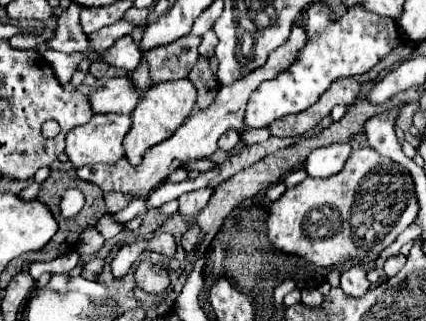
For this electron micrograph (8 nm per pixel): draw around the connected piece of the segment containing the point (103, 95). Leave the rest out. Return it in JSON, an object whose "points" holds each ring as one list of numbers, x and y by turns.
{"points":[[127,72,123,76,109,78,101,88,97,88,91,96,91,108,95,114,131,114,139,102,139,90,133,86,131,80,133,72]]}

